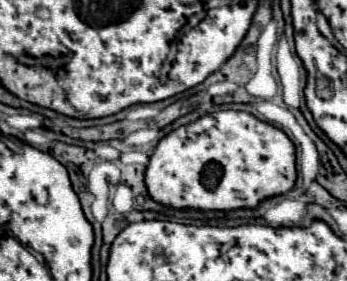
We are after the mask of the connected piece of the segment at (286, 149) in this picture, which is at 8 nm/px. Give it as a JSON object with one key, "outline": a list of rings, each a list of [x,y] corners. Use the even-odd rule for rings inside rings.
{"outline":[[[217,111],[171,131],[159,141],[145,169],[145,185],[153,201],[197,211],[255,209],[261,201],[291,191],[295,179],[291,139],[243,111]]]}

